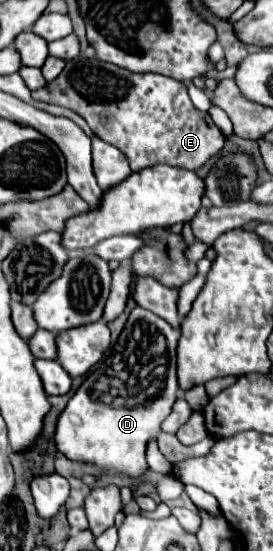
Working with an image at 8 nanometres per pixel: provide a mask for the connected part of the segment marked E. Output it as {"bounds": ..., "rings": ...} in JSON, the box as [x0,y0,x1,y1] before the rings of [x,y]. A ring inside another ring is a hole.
{"bounds":[31,54,225,172],"rings":[[[83,54],[69,60],[59,78],[33,90],[31,96],[77,112],[101,140],[127,156],[133,172],[155,164],[197,170],[225,144],[211,116],[193,106],[183,82],[159,74],[131,74],[131,70]]]}

